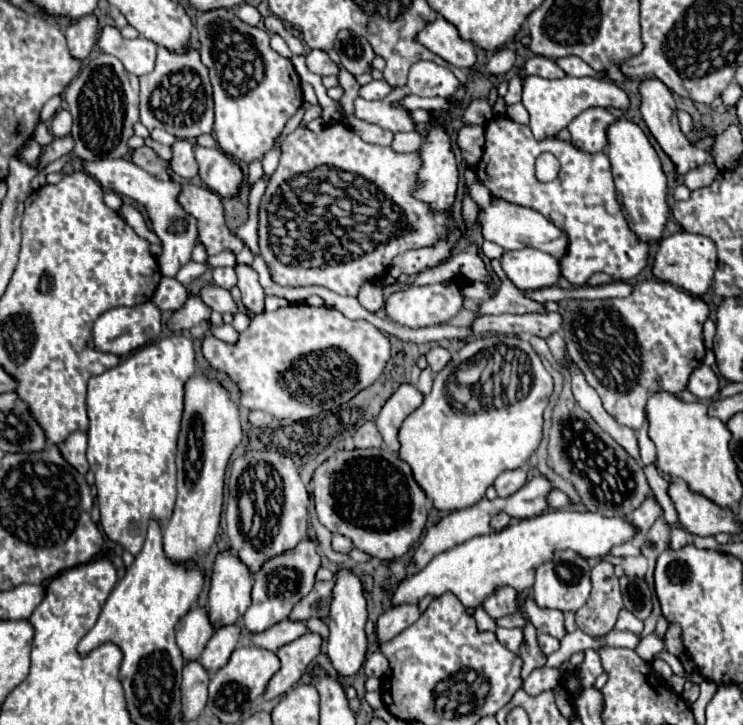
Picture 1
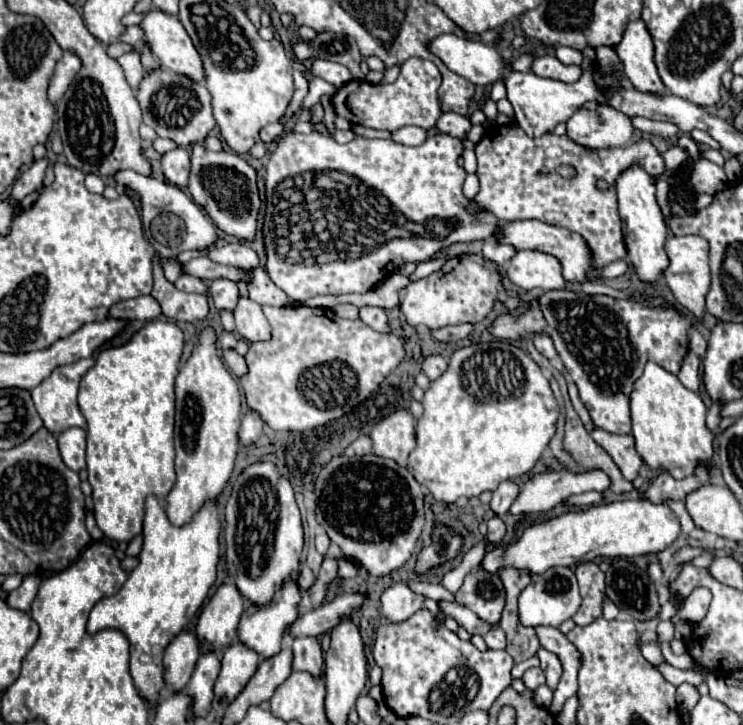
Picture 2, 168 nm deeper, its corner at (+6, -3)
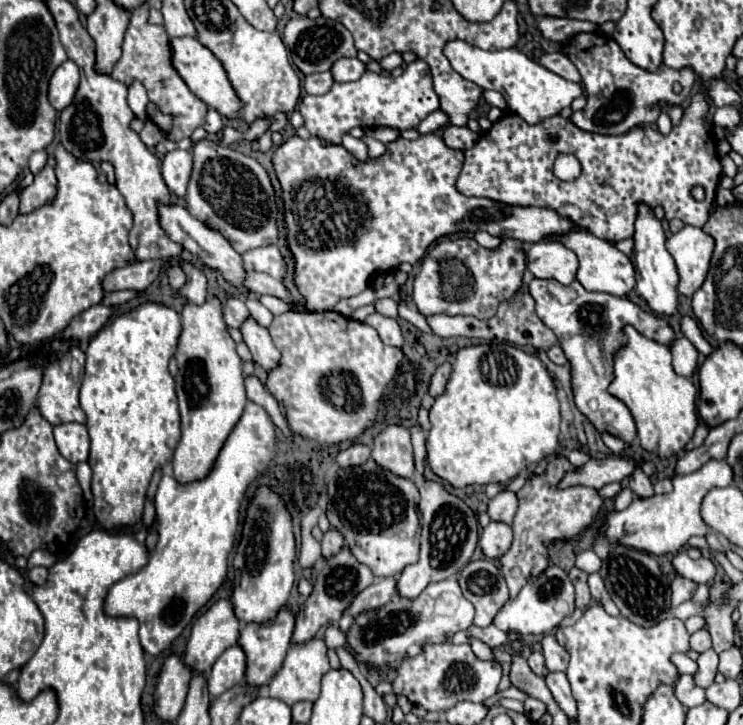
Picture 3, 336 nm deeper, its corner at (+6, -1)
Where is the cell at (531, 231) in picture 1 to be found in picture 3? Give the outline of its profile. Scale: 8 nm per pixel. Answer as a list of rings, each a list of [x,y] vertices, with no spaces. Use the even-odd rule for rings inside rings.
[[[576,230],[570,232],[566,236],[560,238],[560,242],[564,246],[568,246],[570,250],[576,252],[578,260],[580,260],[580,268],[578,268],[578,282],[586,288],[586,290],[596,290],[596,292],[608,292],[614,296],[626,296],[636,280],[634,280],[634,266],[630,262],[630,258],[626,254],[622,254],[616,246],[612,246],[610,242],[596,238],[594,234],[590,234],[588,230]]]

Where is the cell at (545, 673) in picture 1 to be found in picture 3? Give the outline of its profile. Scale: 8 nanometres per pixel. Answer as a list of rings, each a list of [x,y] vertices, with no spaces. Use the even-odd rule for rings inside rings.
[[[532,652],[530,658],[528,658],[528,664],[530,664],[530,668],[532,668],[536,674],[546,674],[546,666],[544,666],[544,656],[542,656],[542,652]]]

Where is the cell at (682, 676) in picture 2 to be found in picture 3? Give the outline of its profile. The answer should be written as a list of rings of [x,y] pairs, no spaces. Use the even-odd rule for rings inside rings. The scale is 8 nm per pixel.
[[[682,674],[682,676],[678,678],[678,682],[676,682],[676,696],[678,696],[678,700],[680,700],[684,706],[688,706],[688,708],[706,702],[704,690],[698,688],[698,686],[694,684],[694,678],[692,678],[692,676],[686,676],[686,674]]]

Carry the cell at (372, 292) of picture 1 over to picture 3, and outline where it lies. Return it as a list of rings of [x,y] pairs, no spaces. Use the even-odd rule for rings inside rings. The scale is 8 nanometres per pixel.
[[[374,312],[374,314],[370,314],[370,316],[366,318],[366,324],[372,326],[372,328],[378,332],[378,336],[380,336],[380,340],[382,340],[384,344],[402,348],[402,342],[404,342],[404,340],[402,340],[402,332],[400,332],[400,326],[398,326],[396,320],[386,318],[386,316]]]

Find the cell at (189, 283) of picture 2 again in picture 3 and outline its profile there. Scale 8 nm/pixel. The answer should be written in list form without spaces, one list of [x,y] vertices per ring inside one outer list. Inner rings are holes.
[[[170,266],[170,268],[166,268],[166,276],[168,276],[172,288],[182,288],[184,282],[186,282],[186,274],[184,274],[182,268],[178,268],[178,266]]]

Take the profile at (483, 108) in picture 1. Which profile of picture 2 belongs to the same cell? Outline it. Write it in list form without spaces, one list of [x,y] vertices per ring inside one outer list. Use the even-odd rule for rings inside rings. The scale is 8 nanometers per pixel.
[[[442,112],[442,116],[436,122],[436,128],[444,134],[450,134],[454,138],[466,138],[466,132],[472,128],[468,116],[456,114],[456,112]]]

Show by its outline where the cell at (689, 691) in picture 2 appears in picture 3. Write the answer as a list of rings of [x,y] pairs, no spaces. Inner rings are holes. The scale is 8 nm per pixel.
[[[714,652],[714,656],[700,654],[700,658],[698,658],[698,672],[694,676],[696,684],[702,686],[702,688],[708,688],[714,682],[716,666],[718,666],[718,654],[716,652]]]

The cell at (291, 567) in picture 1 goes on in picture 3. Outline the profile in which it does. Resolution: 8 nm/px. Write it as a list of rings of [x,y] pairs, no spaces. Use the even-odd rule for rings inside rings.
[[[282,608],[272,622],[242,626],[238,644],[246,652],[246,684],[248,686],[264,688],[274,678],[274,672],[278,672],[278,668],[282,666],[282,660],[284,660],[286,650],[290,646],[292,630],[294,630],[294,616],[290,614],[288,608]]]

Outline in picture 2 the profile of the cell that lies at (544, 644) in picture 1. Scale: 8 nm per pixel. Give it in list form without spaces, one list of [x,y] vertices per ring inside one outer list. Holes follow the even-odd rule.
[[[540,648],[536,656],[540,658],[540,668],[546,674],[546,684],[550,688],[556,688],[560,682],[560,676],[562,676],[562,664],[558,662],[558,656],[550,654],[546,648]]]

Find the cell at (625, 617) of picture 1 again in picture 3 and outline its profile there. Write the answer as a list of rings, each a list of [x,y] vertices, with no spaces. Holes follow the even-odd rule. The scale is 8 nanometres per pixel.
[[[594,572],[594,574],[588,576],[588,586],[590,586],[592,598],[594,598],[594,600],[600,600],[600,596],[602,596],[602,592],[604,592],[604,582],[602,582],[602,578],[600,578],[598,572]]]

